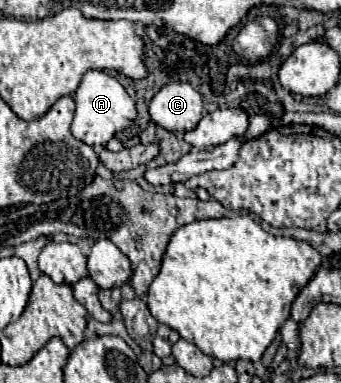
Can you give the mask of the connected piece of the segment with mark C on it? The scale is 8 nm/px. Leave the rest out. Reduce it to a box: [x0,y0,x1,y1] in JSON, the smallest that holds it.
[150,83,202,131]

